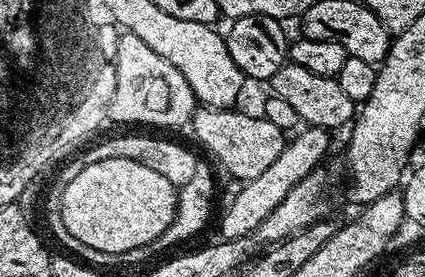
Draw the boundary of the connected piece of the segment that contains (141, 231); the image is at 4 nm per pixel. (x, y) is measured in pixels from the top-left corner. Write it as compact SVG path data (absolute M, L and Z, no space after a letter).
M110 159L97 161L97 165L88 165L73 177L73 181L62 184L64 197L61 201L61 216L69 233L91 250L102 253L125 253L138 247L151 247L165 229L175 219L175 208L179 205L179 196L175 184L165 181L161 173L149 169L132 159Z

